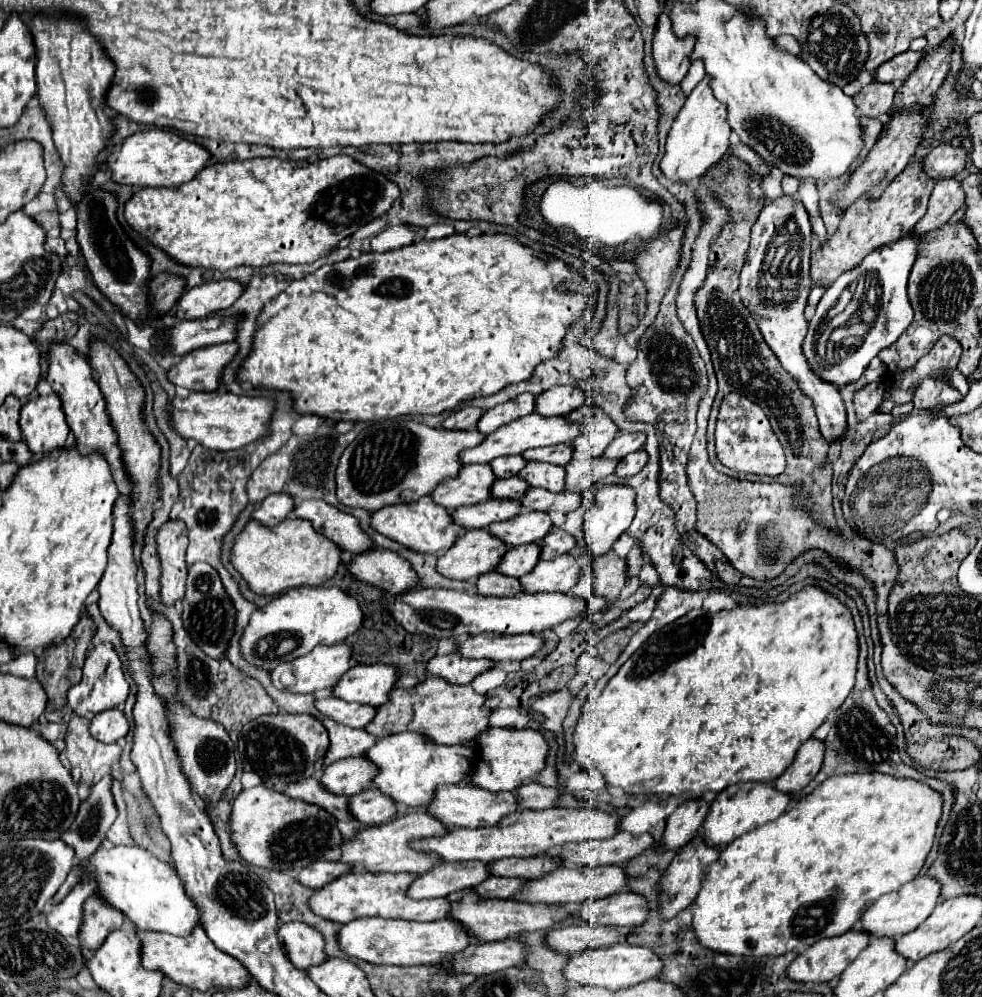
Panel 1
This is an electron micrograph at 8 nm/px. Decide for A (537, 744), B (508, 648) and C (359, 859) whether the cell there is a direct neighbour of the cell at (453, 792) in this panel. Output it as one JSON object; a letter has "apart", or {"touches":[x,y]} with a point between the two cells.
{"A":{"touches":[489,790]},"B":"apart","C":{"touches":[438,818]}}

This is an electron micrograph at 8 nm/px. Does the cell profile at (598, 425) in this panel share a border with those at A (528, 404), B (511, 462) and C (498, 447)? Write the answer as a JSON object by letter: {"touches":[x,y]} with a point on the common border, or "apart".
{"A":"apart","B":"apart","C":{"touches":[581,432]}}

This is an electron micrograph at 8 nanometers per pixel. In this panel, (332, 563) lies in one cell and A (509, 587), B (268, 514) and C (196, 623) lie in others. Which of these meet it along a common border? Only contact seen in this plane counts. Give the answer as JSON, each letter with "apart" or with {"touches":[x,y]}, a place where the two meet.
{"A":"apart","B":{"touches":[268,525]},"C":"apart"}

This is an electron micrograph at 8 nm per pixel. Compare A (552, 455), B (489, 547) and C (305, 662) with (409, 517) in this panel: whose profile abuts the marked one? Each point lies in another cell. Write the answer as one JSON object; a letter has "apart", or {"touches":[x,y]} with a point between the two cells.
{"A":"apart","B":{"touches":[453,542]},"C":"apart"}

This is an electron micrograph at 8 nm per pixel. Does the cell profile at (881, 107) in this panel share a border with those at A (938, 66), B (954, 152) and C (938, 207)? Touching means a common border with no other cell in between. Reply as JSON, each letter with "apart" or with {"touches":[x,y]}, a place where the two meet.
{"A":{"touches":[894,99]},"B":"apart","C":"apart"}

